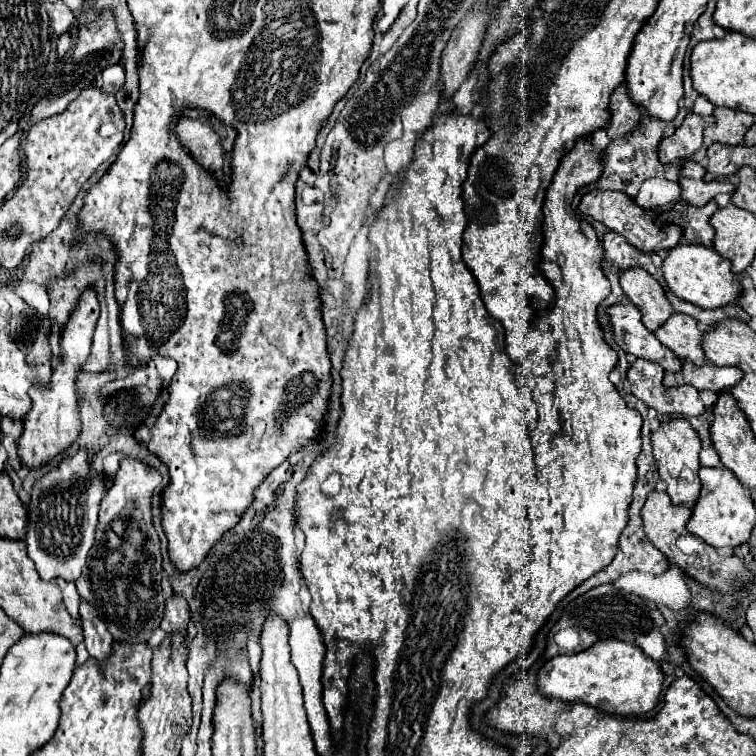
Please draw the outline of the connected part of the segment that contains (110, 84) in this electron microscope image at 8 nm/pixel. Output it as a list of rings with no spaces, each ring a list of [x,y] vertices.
[[[110,65],[110,69],[102,71],[102,89],[108,93],[116,93],[124,85],[124,69],[120,65]]]

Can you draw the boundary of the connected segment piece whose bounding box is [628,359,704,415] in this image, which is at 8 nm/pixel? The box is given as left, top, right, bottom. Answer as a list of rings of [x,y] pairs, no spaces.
[[[636,359],[628,369],[630,391],[648,407],[666,415],[702,415],[704,403],[700,401],[698,389],[690,385],[664,387],[664,369],[658,363]]]

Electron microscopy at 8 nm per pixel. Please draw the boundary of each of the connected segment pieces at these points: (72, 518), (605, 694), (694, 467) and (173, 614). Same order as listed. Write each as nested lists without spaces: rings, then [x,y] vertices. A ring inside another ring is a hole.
[[[78,449],[72,457],[62,459],[58,467],[36,479],[30,491],[30,503],[26,505],[26,551],[36,563],[42,581],[76,581],[80,577],[88,559],[88,551],[94,545],[98,507],[106,493],[108,479],[90,463],[86,449]],[[92,473],[96,473],[96,477],[92,477]]]
[[[604,639],[576,655],[556,655],[538,673],[538,689],[542,695],[562,699],[566,703],[584,701],[596,709],[634,717],[652,711],[664,685],[660,663],[652,661],[634,643]]]
[[[670,419],[660,425],[658,431],[652,433],[652,449],[654,449],[654,459],[656,467],[660,473],[660,479],[668,485],[668,495],[674,505],[684,505],[684,503],[696,503],[700,495],[700,479],[698,479],[698,453],[700,453],[700,437],[692,429],[692,425],[686,419]]]
[[[172,593],[166,599],[166,607],[164,607],[164,619],[160,623],[160,627],[166,633],[172,633],[174,629],[186,629],[186,625],[190,623],[190,609],[188,609],[188,601],[178,595]]]

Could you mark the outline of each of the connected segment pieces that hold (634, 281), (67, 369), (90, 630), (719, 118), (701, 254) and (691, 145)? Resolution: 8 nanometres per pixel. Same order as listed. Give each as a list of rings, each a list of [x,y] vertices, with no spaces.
[[[634,267],[622,273],[620,285],[626,297],[640,309],[642,323],[650,331],[656,331],[660,325],[664,325],[674,313],[670,301],[666,299],[662,285],[652,275],[648,275],[644,269]]]
[[[86,289],[80,299],[76,309],[70,313],[68,323],[64,325],[64,331],[60,335],[60,361],[52,371],[52,379],[48,387],[34,385],[30,389],[30,399],[32,399],[32,409],[28,411],[24,419],[24,431],[18,439],[18,451],[20,459],[26,467],[42,467],[46,461],[56,457],[62,449],[70,447],[72,441],[76,441],[80,433],[80,403],[76,397],[76,377],[82,371],[88,355],[90,355],[90,345],[92,345],[92,335],[96,321],[100,317],[100,303],[96,299],[94,289]]]
[[[80,601],[80,621],[82,621],[82,631],[84,631],[84,643],[86,649],[92,657],[102,659],[110,657],[112,649],[112,635],[94,611],[94,607],[88,601]]]
[[[714,109],[716,125],[706,129],[706,145],[724,143],[724,145],[740,145],[744,141],[744,133],[754,123],[750,113],[734,111],[734,109]]]
[[[676,245],[674,249],[668,251],[662,271],[668,287],[676,297],[690,301],[702,309],[718,309],[728,303],[736,303],[742,295],[740,277],[730,271],[730,261],[708,247]]]
[[[690,113],[684,123],[674,131],[674,135],[666,137],[658,147],[660,163],[672,163],[676,159],[690,159],[702,147],[702,131],[706,127],[704,117]]]

